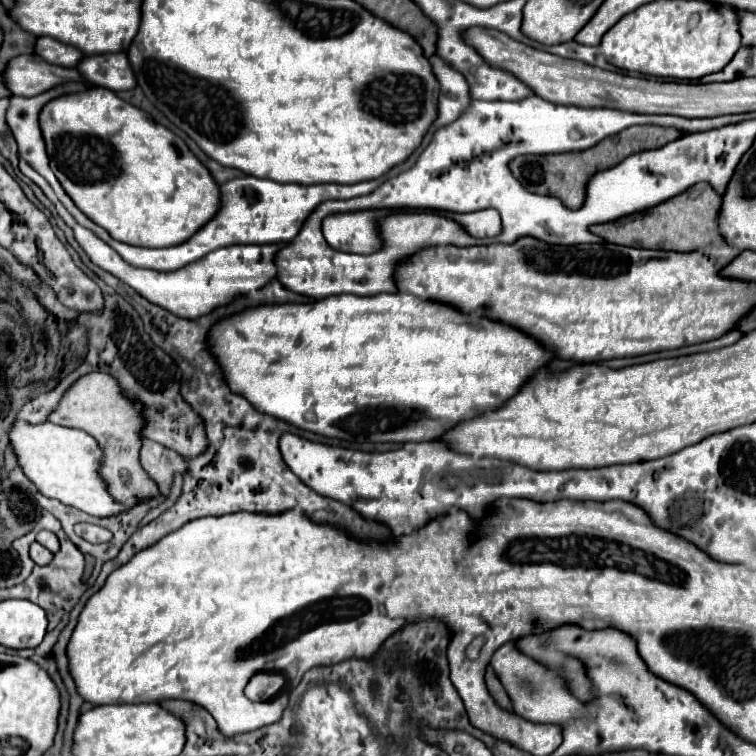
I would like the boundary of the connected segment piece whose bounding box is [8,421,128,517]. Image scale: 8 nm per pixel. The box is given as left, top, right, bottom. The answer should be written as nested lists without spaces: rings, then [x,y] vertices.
[[[14,421],[8,435],[10,443],[14,445],[18,465],[42,495],[58,499],[60,503],[76,507],[94,517],[112,517],[128,509],[114,497],[110,497],[108,485],[98,473],[102,451],[94,437],[90,437],[86,431],[66,429],[54,423],[26,425],[24,421]]]

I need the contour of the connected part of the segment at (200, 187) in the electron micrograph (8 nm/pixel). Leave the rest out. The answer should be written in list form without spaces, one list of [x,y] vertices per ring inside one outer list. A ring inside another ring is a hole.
[[[94,87],[94,89],[88,89],[86,93],[74,93],[70,97],[60,97],[60,99],[54,99],[54,101],[46,103],[46,107],[42,109],[40,125],[42,125],[42,135],[44,135],[44,141],[46,141],[46,147],[48,147],[50,167],[54,171],[54,175],[58,177],[58,181],[62,183],[66,193],[72,197],[72,201],[78,205],[78,209],[82,209],[96,225],[104,227],[116,241],[138,245],[138,247],[172,247],[172,245],[180,245],[182,241],[188,241],[200,229],[200,225],[206,225],[206,221],[214,219],[214,215],[220,209],[220,185],[214,181],[210,171],[198,161],[198,157],[188,149],[184,139],[180,139],[168,127],[155,122],[146,111],[118,99],[108,89]]]

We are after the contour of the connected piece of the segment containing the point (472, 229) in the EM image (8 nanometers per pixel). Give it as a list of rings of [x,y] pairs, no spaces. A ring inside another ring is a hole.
[[[482,209],[482,211],[474,211],[474,213],[438,213],[438,215],[444,215],[444,217],[456,221],[472,237],[480,237],[480,239],[496,237],[502,231],[500,213],[496,209]]]

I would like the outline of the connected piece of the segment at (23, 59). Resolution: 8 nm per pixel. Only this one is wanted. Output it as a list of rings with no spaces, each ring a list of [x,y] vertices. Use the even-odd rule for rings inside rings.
[[[20,55],[12,59],[8,69],[4,71],[4,79],[8,83],[8,89],[14,95],[22,95],[22,97],[40,95],[68,81],[86,83],[78,69],[50,65],[38,55]]]

